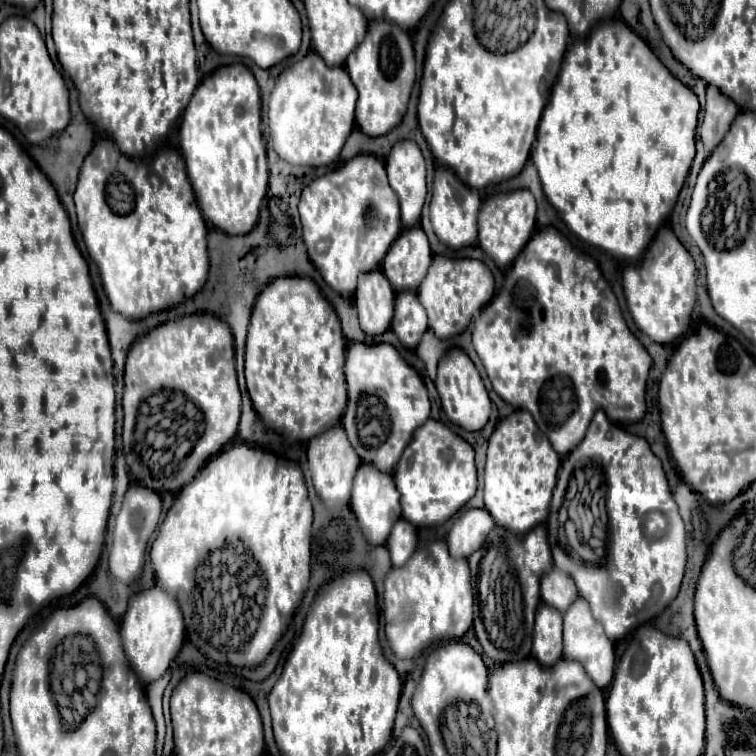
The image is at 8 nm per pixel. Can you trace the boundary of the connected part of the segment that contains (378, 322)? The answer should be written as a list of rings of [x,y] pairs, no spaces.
[[[373,270],[359,276],[359,286],[355,292],[355,306],[359,312],[361,330],[367,336],[377,336],[389,330],[393,318],[395,292],[383,272]]]

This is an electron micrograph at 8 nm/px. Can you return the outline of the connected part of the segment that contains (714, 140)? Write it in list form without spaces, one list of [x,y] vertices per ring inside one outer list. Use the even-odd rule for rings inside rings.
[[[707,86],[707,106],[701,124],[701,142],[707,152],[713,152],[721,144],[737,114],[739,108],[733,100],[727,100],[727,96],[723,96],[717,88]]]

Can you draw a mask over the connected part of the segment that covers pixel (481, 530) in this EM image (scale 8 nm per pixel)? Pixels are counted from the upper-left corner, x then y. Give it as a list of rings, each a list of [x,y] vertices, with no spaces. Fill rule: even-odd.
[[[465,510],[453,524],[447,534],[449,554],[453,558],[469,558],[475,550],[479,550],[491,532],[495,522],[487,510]]]

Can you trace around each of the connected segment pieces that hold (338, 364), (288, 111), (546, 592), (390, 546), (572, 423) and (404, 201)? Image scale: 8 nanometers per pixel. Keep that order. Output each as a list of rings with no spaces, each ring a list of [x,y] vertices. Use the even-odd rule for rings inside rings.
[[[277,278],[257,296],[245,348],[247,392],[263,424],[283,436],[285,444],[307,442],[341,422],[347,406],[347,386],[343,372],[345,352],[347,340],[341,332],[341,322],[331,304],[323,298],[311,280]]]
[[[317,52],[307,54],[303,60],[291,64],[287,70],[281,72],[281,76],[275,82],[275,88],[271,92],[269,100],[269,130],[275,152],[293,166],[327,166],[339,158],[339,152],[355,128],[355,102],[357,102],[357,90],[351,84],[351,78],[347,76],[343,66],[329,68],[319,58]]]
[[[553,568],[541,580],[541,598],[547,606],[553,606],[561,614],[565,614],[567,608],[577,600],[575,582],[571,580],[571,576],[561,572],[559,568]]]
[[[397,520],[393,530],[391,530],[391,536],[387,540],[387,550],[391,552],[391,562],[395,568],[403,566],[411,554],[415,552],[415,546],[417,546],[417,530],[413,524],[409,524],[407,520]]]
[[[553,226],[539,230],[527,242],[527,248],[523,248],[519,260],[515,260],[505,276],[501,292],[475,320],[473,346],[493,390],[507,404],[527,410],[559,456],[567,456],[583,440],[597,410],[603,410],[613,424],[639,422],[645,416],[645,386],[651,356],[627,328],[617,298],[599,272],[597,262],[579,256],[571,242]],[[555,378],[569,380],[571,386],[555,386]]]
[[[411,140],[397,142],[385,162],[385,168],[389,184],[401,202],[401,222],[405,228],[413,228],[419,224],[427,196],[425,160],[419,146]]]

